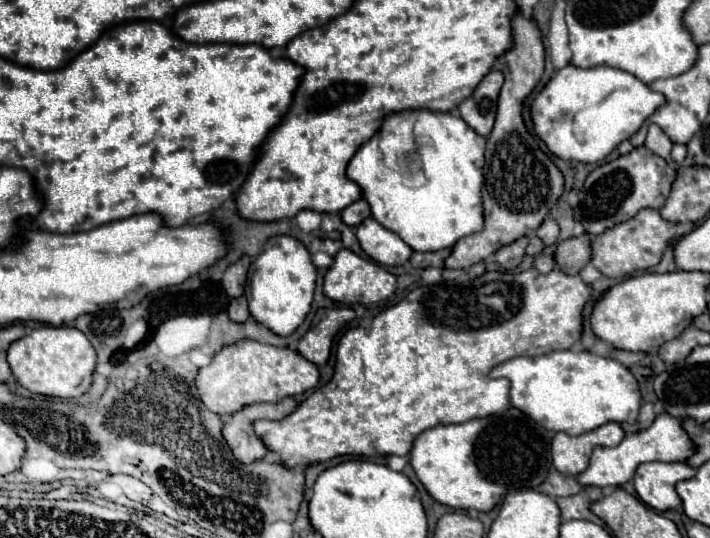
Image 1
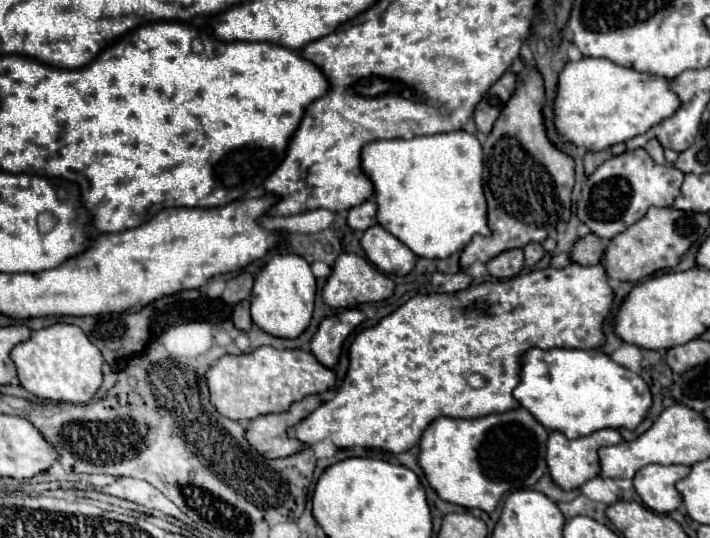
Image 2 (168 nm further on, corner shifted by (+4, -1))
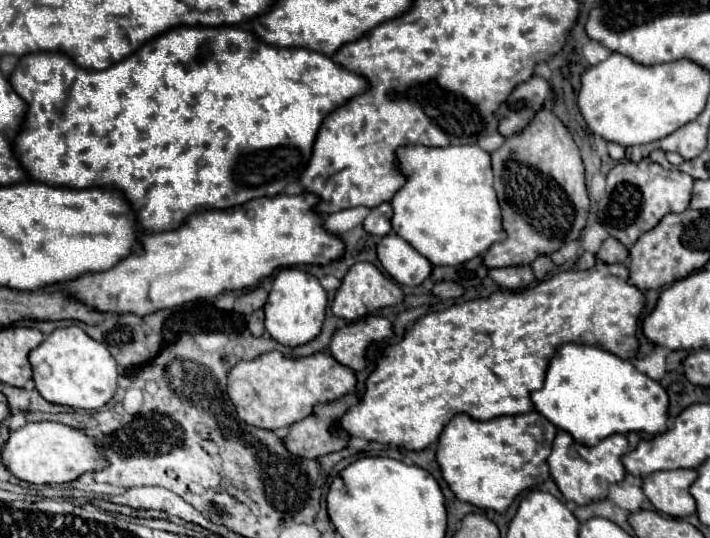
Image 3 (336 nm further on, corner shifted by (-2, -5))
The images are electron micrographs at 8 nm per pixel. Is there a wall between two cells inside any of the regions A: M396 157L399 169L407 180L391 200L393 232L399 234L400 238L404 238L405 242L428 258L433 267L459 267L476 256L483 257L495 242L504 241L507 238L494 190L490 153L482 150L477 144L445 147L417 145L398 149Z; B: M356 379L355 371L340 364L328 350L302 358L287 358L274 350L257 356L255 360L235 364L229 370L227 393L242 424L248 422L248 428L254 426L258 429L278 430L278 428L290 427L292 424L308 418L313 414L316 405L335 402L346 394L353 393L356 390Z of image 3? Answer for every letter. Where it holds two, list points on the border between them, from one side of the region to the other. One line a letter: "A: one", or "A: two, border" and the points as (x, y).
A: one
B: one

